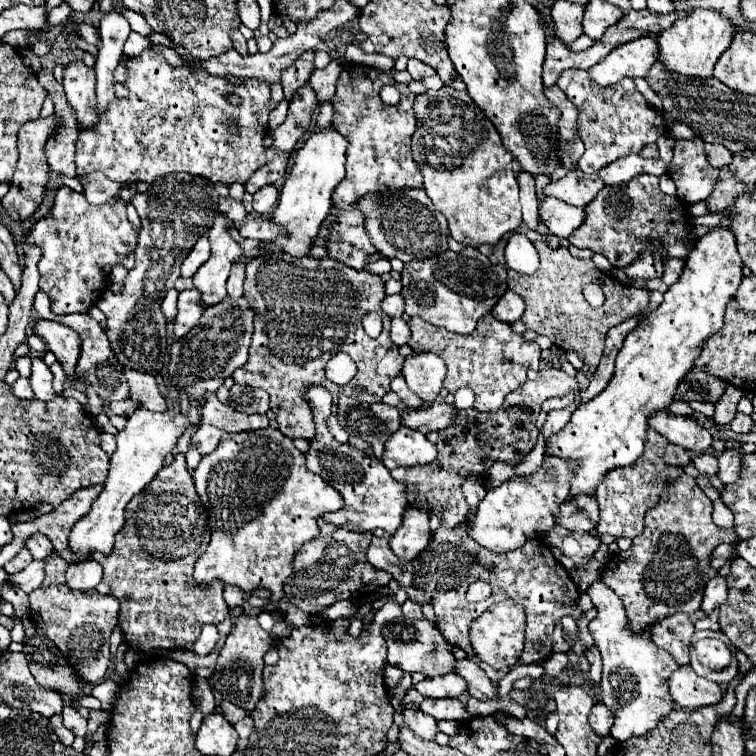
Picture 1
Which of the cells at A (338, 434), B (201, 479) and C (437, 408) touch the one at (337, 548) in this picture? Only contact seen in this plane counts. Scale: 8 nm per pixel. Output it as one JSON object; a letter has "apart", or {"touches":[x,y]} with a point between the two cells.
{"A":"apart","B":{"touches":[298,550]},"C":"apart"}

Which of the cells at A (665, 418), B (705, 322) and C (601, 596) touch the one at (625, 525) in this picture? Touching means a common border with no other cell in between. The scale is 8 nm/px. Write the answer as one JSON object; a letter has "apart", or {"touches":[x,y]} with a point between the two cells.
{"A":{"touches":[659,433]},"B":{"touches":[626,465]},"C":"apart"}

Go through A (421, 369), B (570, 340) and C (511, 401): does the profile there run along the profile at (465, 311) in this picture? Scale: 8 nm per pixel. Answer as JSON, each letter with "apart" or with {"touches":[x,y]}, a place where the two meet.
{"A":"apart","B":{"touches":[507,279]},"C":"apart"}

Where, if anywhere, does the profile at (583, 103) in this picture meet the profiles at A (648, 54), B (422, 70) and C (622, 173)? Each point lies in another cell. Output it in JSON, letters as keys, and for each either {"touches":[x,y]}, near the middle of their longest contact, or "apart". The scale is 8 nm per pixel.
{"A":{"touches":[609,84]},"B":"apart","C":{"touches":[618,159]}}

